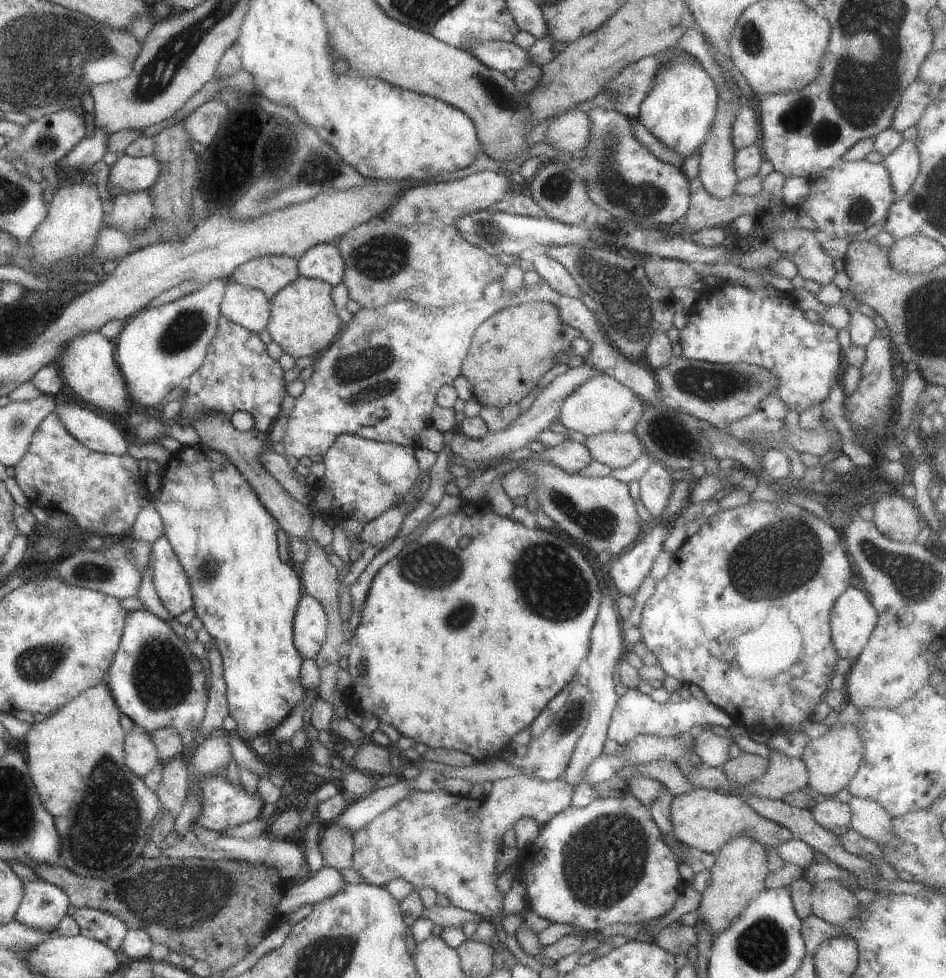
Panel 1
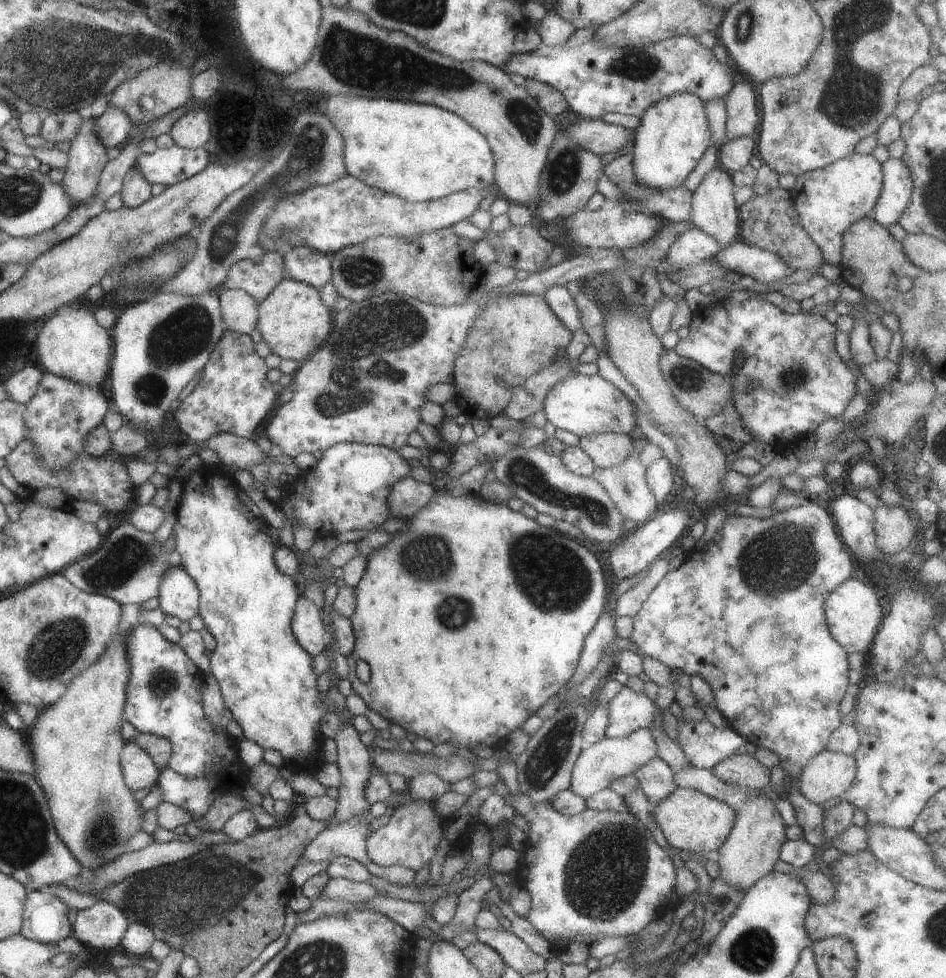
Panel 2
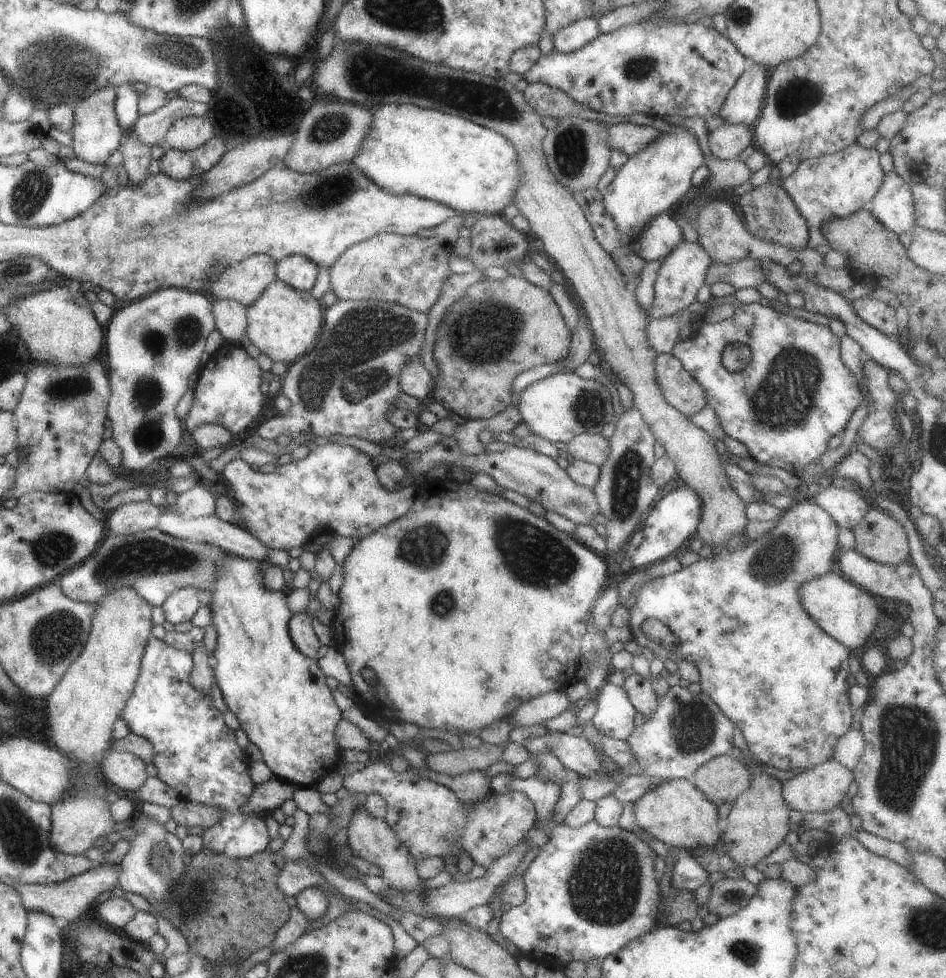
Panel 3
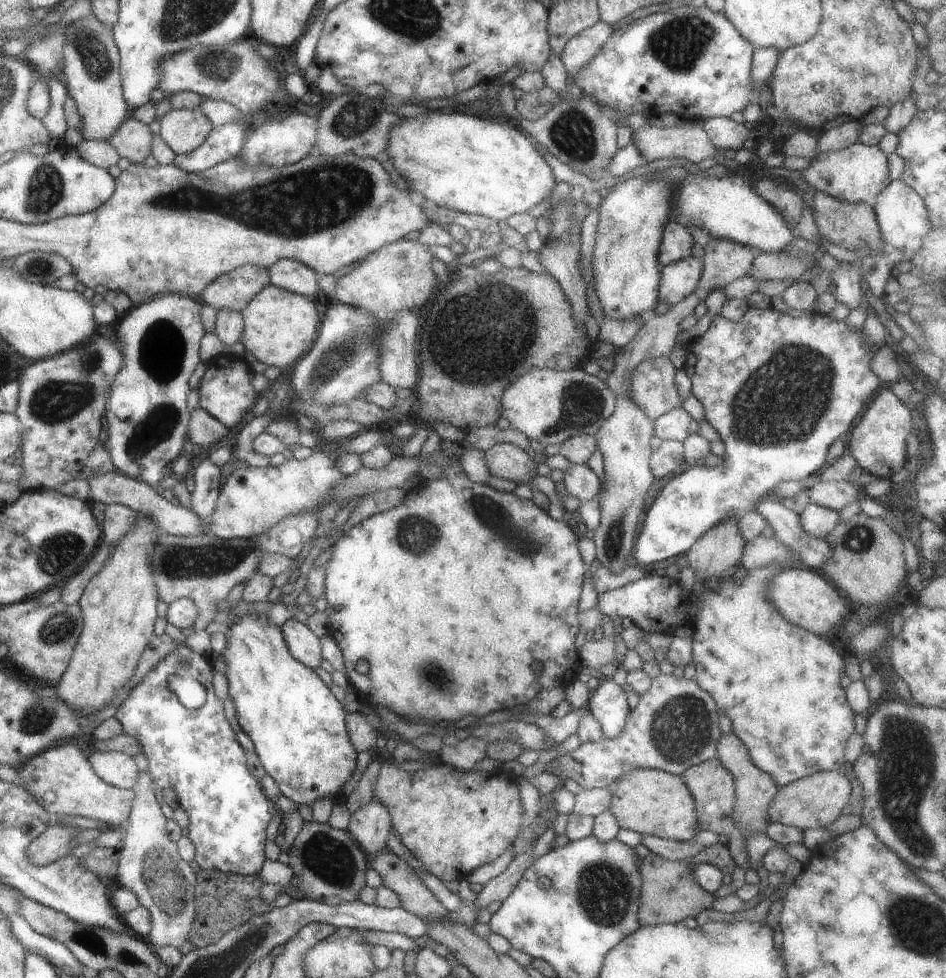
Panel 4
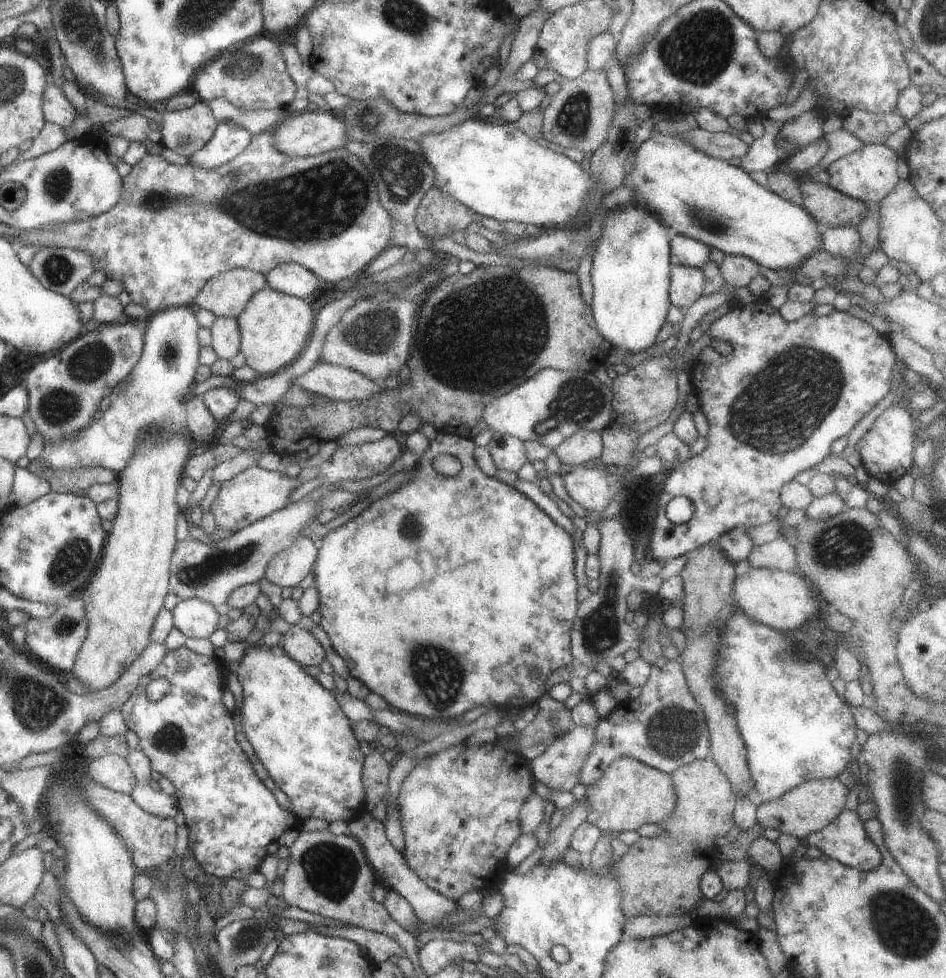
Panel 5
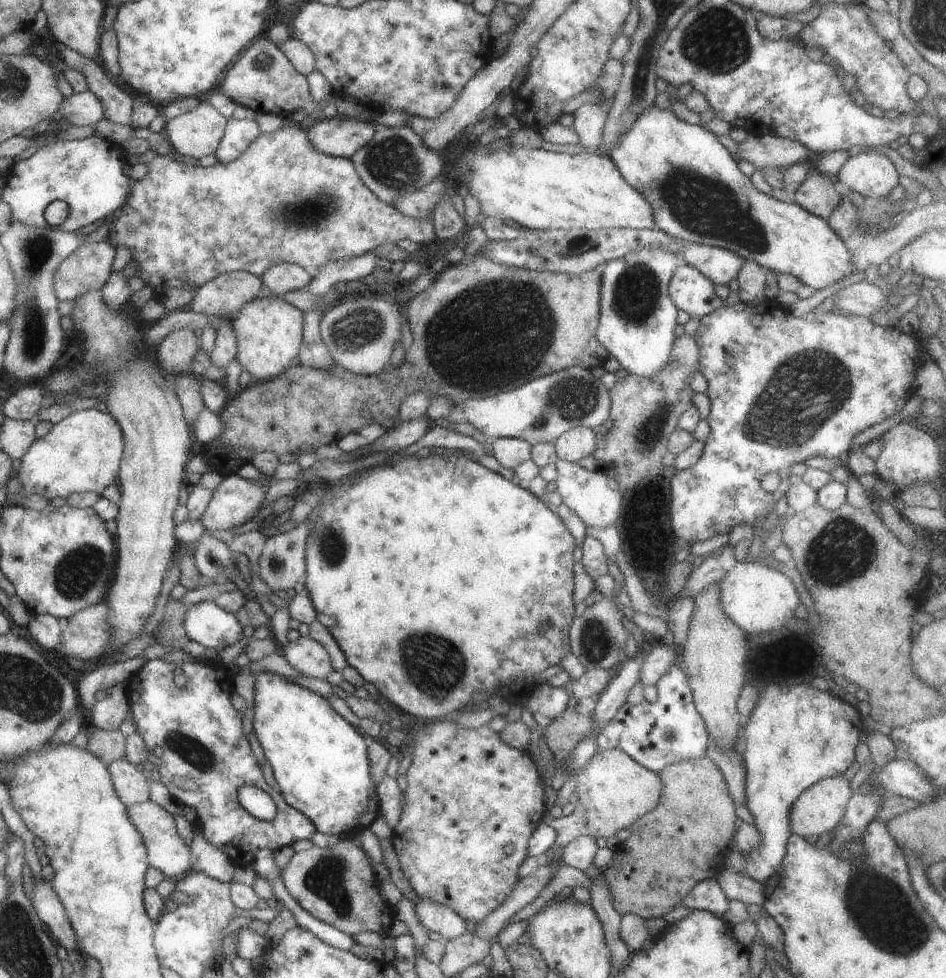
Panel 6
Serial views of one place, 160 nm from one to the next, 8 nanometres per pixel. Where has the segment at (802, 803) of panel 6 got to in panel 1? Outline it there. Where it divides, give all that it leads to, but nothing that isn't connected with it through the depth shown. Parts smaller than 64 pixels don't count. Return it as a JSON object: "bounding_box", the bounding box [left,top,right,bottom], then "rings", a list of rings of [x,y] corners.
{"bounding_box":[800,725,862,798],"rings":[[[833,725],[821,736],[807,739],[800,755],[808,776],[807,788],[813,793],[832,798],[833,794],[843,789],[855,774],[857,767],[861,764],[862,754],[861,739],[852,725]]]}

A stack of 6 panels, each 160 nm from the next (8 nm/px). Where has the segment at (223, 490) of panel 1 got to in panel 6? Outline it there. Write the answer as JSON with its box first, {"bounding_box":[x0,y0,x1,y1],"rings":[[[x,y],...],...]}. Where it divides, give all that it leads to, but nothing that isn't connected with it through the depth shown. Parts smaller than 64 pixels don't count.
{"bounding_box":[251,672,379,834],"rings":[[[259,672],[251,673],[251,676],[254,678],[251,721],[253,734],[271,767],[285,804],[308,818],[315,831],[325,834],[355,834],[371,825],[379,815],[379,799],[369,774],[364,736],[358,734],[351,724],[337,714],[326,698],[275,673]]]}

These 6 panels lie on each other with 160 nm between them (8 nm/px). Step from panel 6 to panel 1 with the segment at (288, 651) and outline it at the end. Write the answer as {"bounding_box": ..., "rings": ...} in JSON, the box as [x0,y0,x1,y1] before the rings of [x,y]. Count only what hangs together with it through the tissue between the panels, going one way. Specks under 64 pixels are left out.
{"bounding_box":[292,595,326,659],"rings":[[[311,595],[301,596],[292,618],[292,643],[303,659],[313,659],[326,637],[325,609]]]}

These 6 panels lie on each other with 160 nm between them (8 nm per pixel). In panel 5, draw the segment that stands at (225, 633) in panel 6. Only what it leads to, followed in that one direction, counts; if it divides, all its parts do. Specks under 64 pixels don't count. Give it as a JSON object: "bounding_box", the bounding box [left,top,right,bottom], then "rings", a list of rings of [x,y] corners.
{"bounding_box":[171,598,218,639],"rings":[[[197,598],[178,601],[171,612],[172,626],[185,637],[203,639],[217,630],[218,609]]]}

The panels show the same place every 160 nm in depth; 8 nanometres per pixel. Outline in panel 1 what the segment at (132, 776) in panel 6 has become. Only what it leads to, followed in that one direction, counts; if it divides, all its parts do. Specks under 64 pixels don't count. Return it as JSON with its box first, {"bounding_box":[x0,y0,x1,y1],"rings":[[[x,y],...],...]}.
{"bounding_box":[122,726,159,778],"rings":[[[137,726],[124,734],[122,759],[125,766],[139,778],[159,762],[153,741]]]}

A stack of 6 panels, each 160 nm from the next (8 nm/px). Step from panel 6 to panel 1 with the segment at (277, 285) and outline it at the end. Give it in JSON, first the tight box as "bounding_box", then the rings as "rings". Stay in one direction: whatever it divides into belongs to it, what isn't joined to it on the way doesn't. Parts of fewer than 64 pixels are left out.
{"bounding_box":[297,243,345,286],"rings":[[[319,243],[306,250],[297,259],[301,277],[319,279],[335,286],[342,282],[345,268],[339,249],[329,243]]]}

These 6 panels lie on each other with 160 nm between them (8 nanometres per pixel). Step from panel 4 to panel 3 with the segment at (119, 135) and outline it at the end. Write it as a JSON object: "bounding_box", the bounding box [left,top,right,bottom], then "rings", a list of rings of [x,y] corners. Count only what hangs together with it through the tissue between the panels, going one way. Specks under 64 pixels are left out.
{"bounding_box":[117,131,150,185],"rings":[[[133,131],[121,133],[117,150],[121,152],[121,164],[125,168],[129,184],[139,185],[148,174],[147,166],[150,160],[150,146],[137,140]]]}

